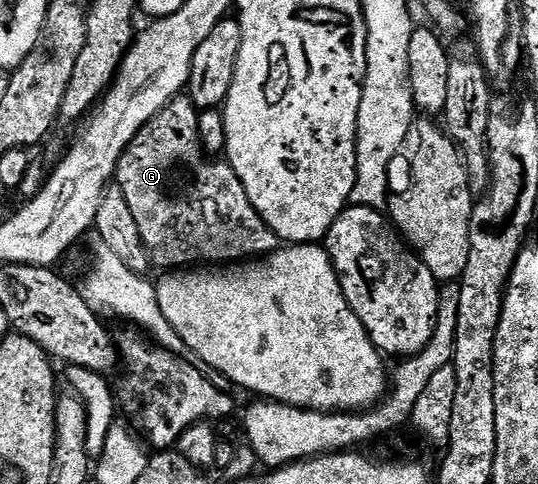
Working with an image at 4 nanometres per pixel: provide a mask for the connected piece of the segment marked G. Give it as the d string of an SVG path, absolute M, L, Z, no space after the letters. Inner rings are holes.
M179 96L169 102L153 120L134 137L132 144L120 156L116 185L123 190L127 202L128 218L138 229L138 238L146 254L161 269L173 272L179 268L194 268L199 264L233 264L273 254L279 249L280 239L268 228L268 224L252 208L246 199L244 184L229 164L222 170L222 215L214 222L210 211L210 174L206 171L204 147L198 136L199 111L189 97Z

